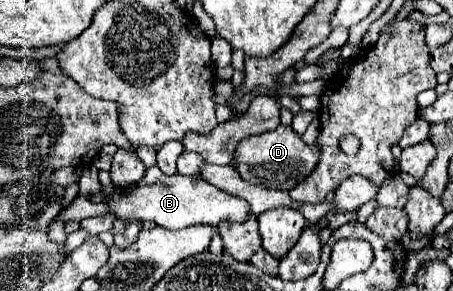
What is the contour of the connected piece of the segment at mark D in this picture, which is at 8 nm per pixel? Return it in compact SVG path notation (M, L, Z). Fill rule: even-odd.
M283 124L277 126L277 130L243 138L235 152L235 170L243 180L251 184L263 184L275 190L291 190L293 186L297 186L297 182L301 182L313 172L317 162L319 162L317 144L307 146L291 126Z

